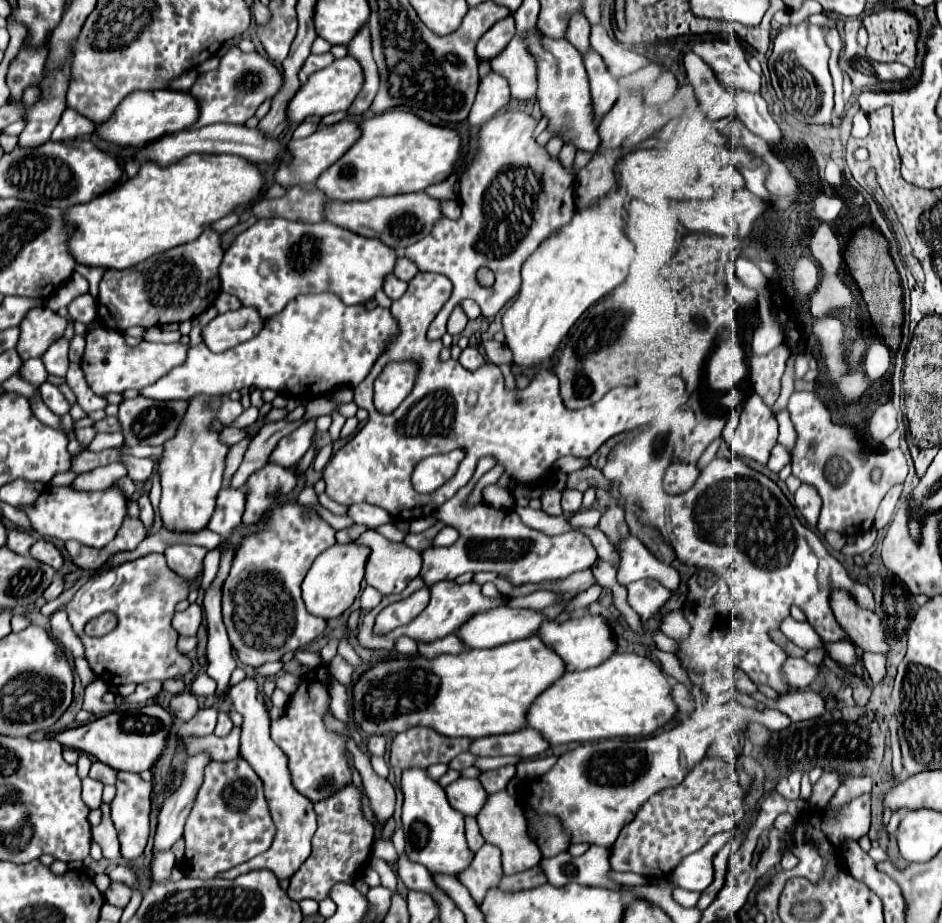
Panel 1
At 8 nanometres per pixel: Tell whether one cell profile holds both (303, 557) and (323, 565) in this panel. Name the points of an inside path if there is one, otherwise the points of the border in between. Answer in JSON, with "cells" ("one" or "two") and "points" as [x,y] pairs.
{"cells":"two","points":[[329,623],[325,618],[314,616],[306,610],[303,598],[301,597],[301,585],[314,560],[324,550],[337,543]]}

